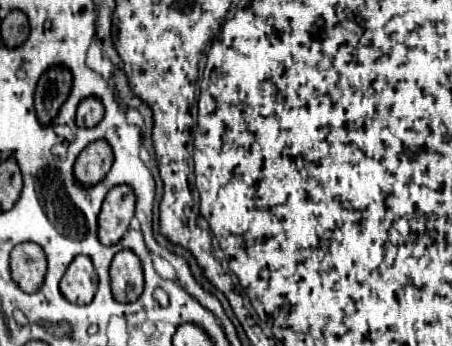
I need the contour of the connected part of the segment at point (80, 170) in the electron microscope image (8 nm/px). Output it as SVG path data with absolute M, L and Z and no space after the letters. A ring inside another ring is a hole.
M95 141L91 145L87 145L81 155L75 161L75 181L81 183L83 187L91 187L97 185L107 171L113 165L113 151L109 147L109 143L105 141Z

